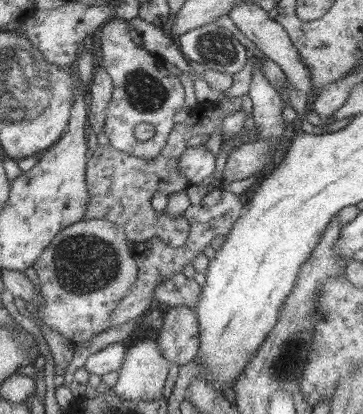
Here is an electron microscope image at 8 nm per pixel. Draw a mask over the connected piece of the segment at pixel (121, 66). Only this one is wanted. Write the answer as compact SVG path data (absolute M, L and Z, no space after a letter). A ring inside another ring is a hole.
M114 16L101 27L99 34L102 66L113 81L104 131L113 148L133 156L143 156L145 160L153 160L162 154L163 147L170 138L171 128L175 124L173 118L185 106L185 92L179 82L180 78L175 78L165 68L165 62L161 58L136 44L129 28L129 20ZM140 122L155 126L155 135L151 140L135 139L133 129Z

